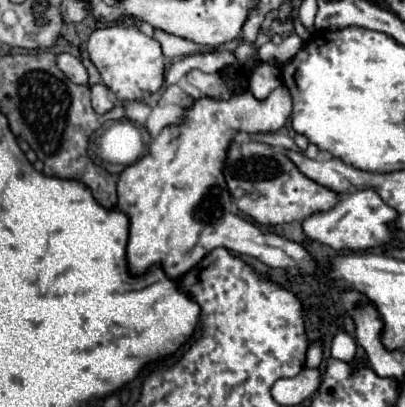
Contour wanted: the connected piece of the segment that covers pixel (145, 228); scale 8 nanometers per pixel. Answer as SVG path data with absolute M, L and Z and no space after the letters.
M280 85L266 97L266 101L258 101L250 89L242 89L242 93L234 93L234 97L228 99L216 99L216 97L200 97L192 103L192 107L184 107L186 117L178 125L168 125L160 131L158 137L152 139L148 155L138 159L136 163L128 165L120 173L118 181L118 209L124 211L130 219L130 239L128 239L128 263L130 271L134 275L144 273L154 263L160 263L164 271L178 279L186 271L190 271L206 253L210 253L216 247L226 247L240 255L250 255L266 263L268 267L278 269L296 269L304 275L316 273L316 261L308 253L306 247L302 247L296 241L284 239L276 233L262 233L254 223L238 217L232 213L232 197L226 189L226 179L222 173L222 165L226 163L226 149L230 147L234 133L266 133L266 131L278 131L284 127L292 113L292 97L290 91Z

